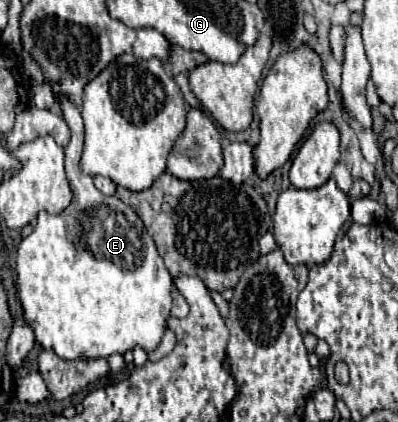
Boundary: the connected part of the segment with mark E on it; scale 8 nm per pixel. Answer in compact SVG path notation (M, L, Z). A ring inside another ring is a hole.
M56 94L56 102L70 128L70 142L66 146L66 176L74 194L72 204L60 214L38 214L38 222L30 236L18 246L16 258L16 288L24 308L24 316L32 326L36 340L44 348L52 348L64 360L92 360L108 358L112 354L126 354L140 346L148 354L154 352L168 328L172 308L172 276L166 270L154 240L146 232L136 212L116 196L102 196L92 182L92 176L80 172L80 154L84 148L84 126L80 108L66 96Z

